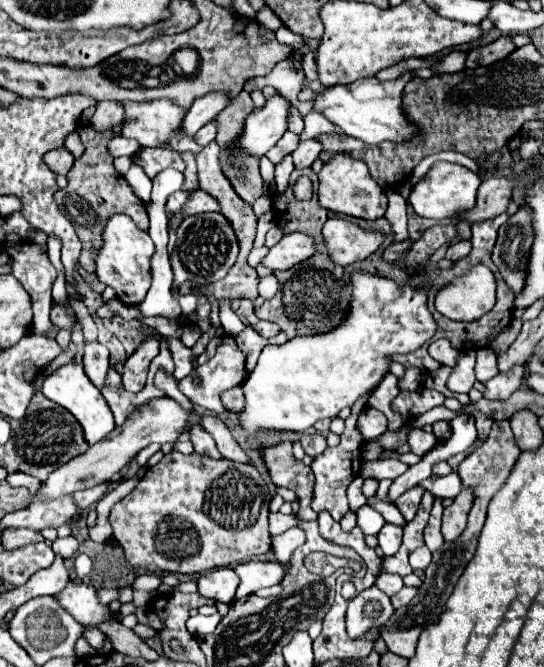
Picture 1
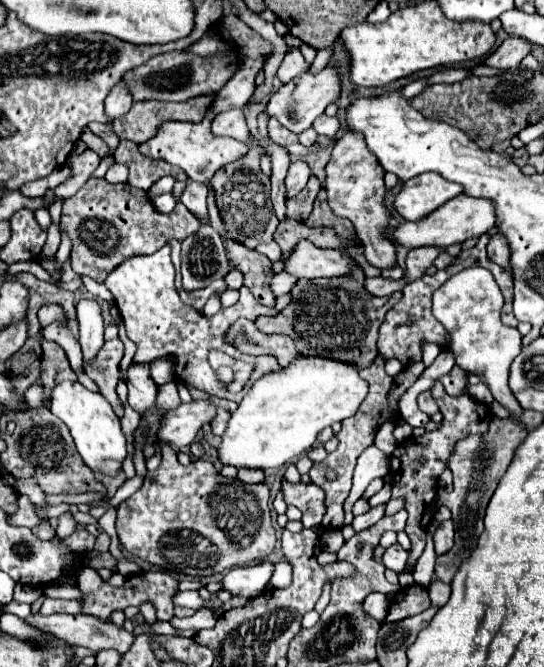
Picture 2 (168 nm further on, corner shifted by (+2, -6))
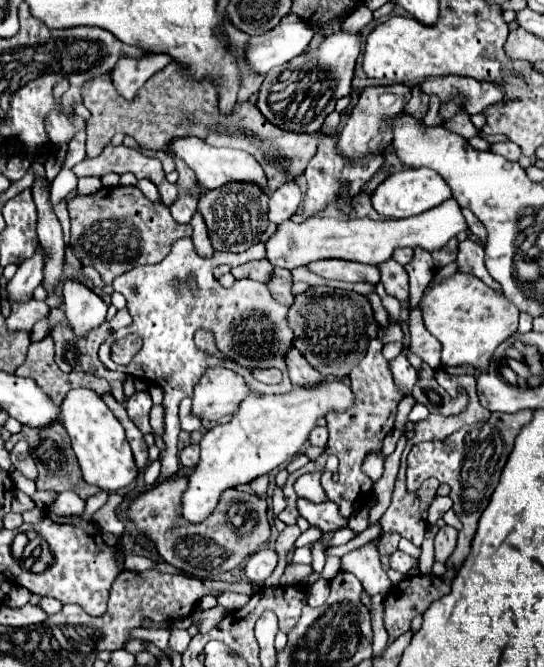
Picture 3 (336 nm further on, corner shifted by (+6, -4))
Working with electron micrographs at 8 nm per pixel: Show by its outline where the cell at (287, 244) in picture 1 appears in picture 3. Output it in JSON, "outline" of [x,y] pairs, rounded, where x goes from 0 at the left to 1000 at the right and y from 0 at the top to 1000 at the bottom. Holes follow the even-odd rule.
{"outline":[[[581,390],[563,399],[570,408],[607,417],[607,420],[636,420],[636,423],[684,423],[691,426],[699,420],[695,402],[680,396],[662,396],[662,393],[643,393],[643,390]]]}

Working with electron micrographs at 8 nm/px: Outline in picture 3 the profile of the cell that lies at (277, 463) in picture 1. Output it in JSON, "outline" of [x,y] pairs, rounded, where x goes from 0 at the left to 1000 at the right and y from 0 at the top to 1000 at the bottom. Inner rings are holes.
{"outline":[[[548,747],[544,750],[544,759],[548,759],[551,774],[559,774],[570,786],[585,789],[592,798],[603,798],[603,795],[618,795],[618,792],[636,789],[636,777],[625,774],[621,759],[610,750],[599,750],[599,753],[585,753],[581,756],[574,750]]]}

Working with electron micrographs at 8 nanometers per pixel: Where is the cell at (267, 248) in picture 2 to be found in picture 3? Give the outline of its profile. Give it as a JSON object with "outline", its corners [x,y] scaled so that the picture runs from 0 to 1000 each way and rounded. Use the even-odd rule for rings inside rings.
{"outline":[[[331,357],[316,366],[309,384],[290,393],[290,396],[272,396],[272,399],[250,399],[239,408],[221,411],[210,417],[206,432],[213,438],[224,438],[232,453],[235,453],[235,468],[243,474],[243,489],[228,495],[232,501],[250,498],[261,507],[261,522],[257,528],[243,537],[235,549],[221,549],[217,555],[228,561],[239,561],[246,567],[261,570],[279,570],[301,585],[301,612],[305,612],[305,675],[294,681],[298,690],[298,705],[294,717],[316,714],[327,705],[327,648],[331,648],[331,633],[327,633],[327,606],[338,594],[353,594],[353,585],[360,573],[371,567],[371,561],[390,552],[390,549],[415,549],[445,561],[449,567],[460,567],[452,552],[493,552],[504,549],[522,561],[522,570],[507,579],[489,579],[482,585],[489,588],[529,588],[537,582],[529,570],[529,558],[518,540],[518,528],[526,528],[529,519],[537,519],[537,498],[526,489],[526,459],[504,453],[496,444],[489,426],[467,420],[434,420],[426,435],[412,435],[401,420],[390,414],[393,402],[401,396],[419,396],[419,399],[438,399],[460,390],[474,390],[489,384],[489,372],[482,363],[460,369],[456,375],[441,381],[426,378],[401,378],[393,375],[390,387],[371,387],[364,384],[353,357]],[[346,411],[360,414],[360,423],[368,429],[368,447],[357,447],[353,438],[342,432],[338,423],[331,423],[335,438],[324,441],[316,435],[316,420],[331,417],[342,420]],[[360,495],[386,495],[397,510],[397,522],[423,534],[430,543],[412,543],[393,534],[371,531],[357,519],[357,498]]]}

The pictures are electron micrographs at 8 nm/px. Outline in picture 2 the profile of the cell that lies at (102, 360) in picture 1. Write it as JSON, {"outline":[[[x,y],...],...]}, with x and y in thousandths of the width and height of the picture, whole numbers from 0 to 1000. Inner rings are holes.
{"outline":[[[143,450],[140,480],[143,480],[143,510],[154,528],[154,540],[165,543],[180,531],[191,513],[191,477],[184,456],[176,450]]]}

